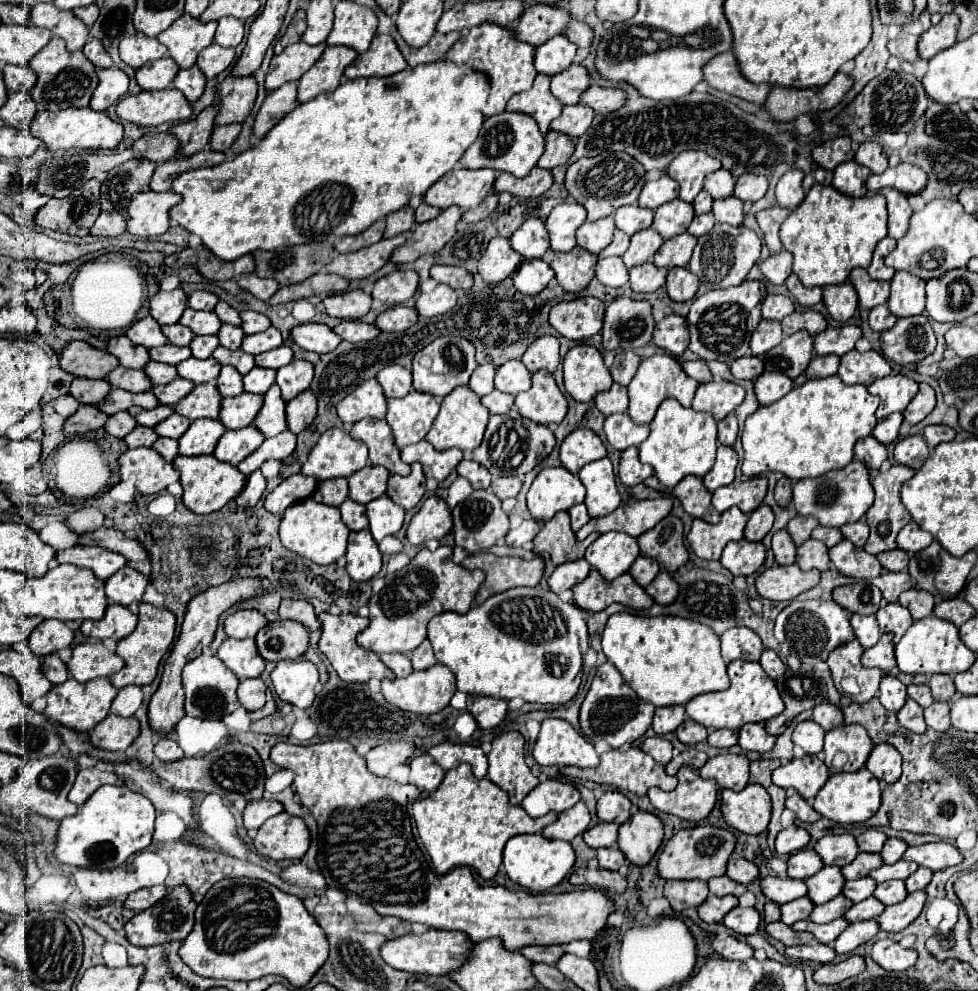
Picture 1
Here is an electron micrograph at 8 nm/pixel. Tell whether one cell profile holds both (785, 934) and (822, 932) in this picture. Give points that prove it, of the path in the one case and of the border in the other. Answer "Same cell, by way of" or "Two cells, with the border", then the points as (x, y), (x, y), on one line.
Two cells, with the border (791, 926), (794, 930), (809, 932), (810, 934), (813, 934), (814, 938), (817, 940), (817, 943)

